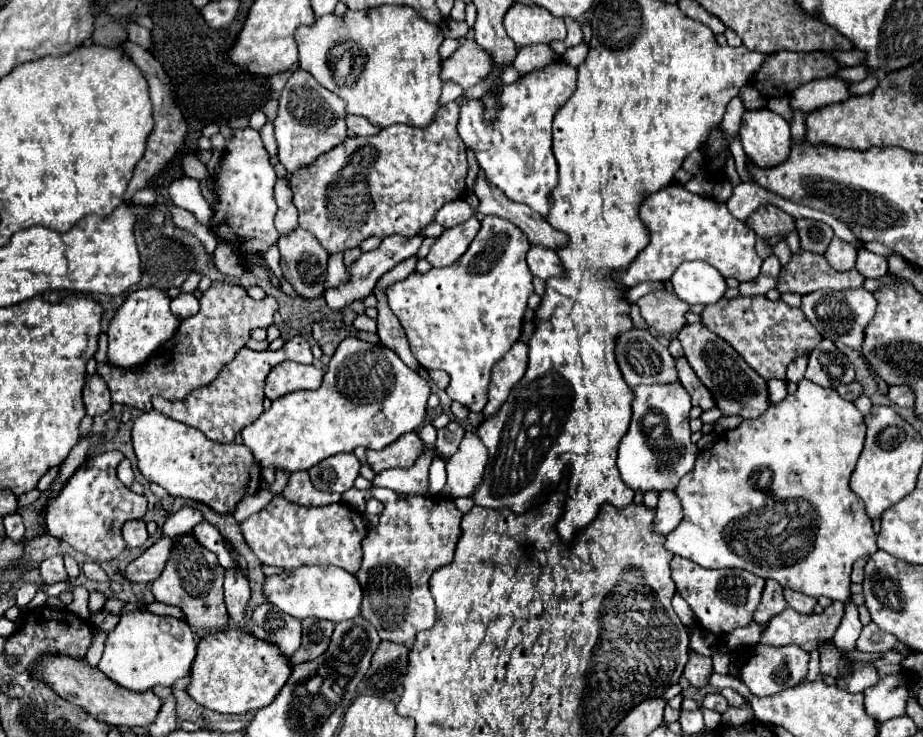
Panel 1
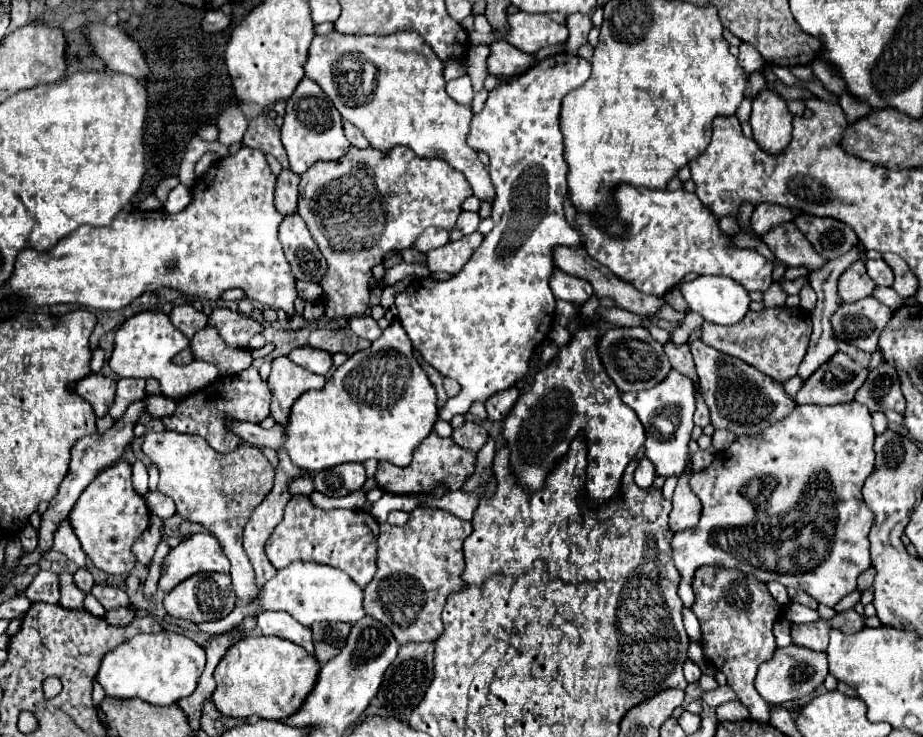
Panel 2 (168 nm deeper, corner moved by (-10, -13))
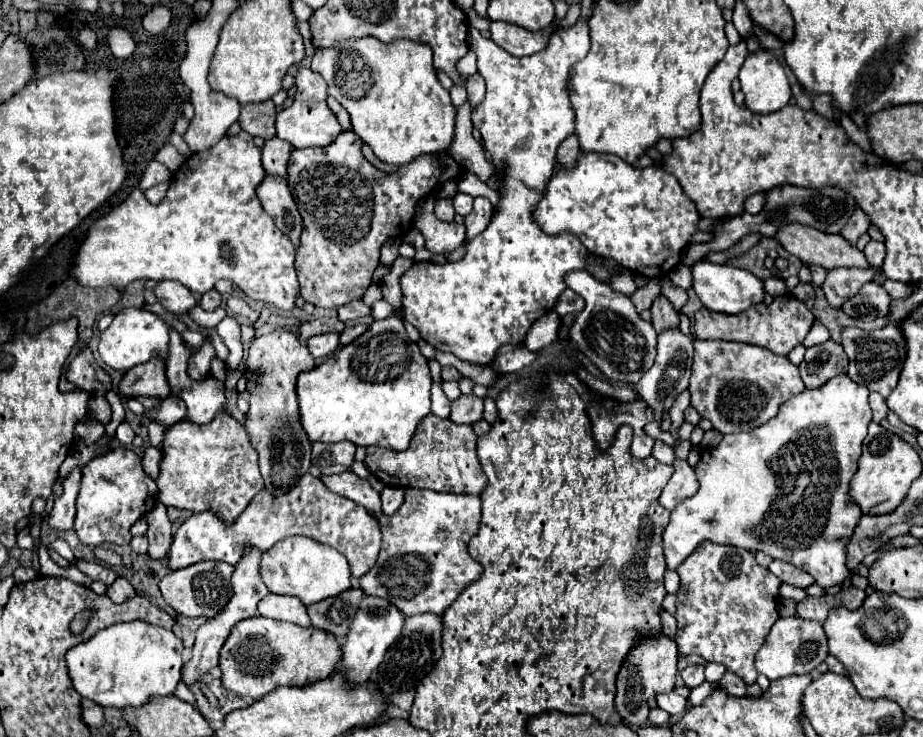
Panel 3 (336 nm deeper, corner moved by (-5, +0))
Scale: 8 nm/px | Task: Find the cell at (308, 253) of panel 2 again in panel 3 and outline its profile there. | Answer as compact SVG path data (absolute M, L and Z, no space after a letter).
M265 175L265 179L257 185L257 197L275 225L295 243L295 247L299 247L301 215L297 213L295 201L287 187L287 179Z

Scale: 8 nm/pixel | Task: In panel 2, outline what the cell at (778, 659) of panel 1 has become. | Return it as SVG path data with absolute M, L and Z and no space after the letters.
M790 644L786 648L776 648L774 656L770 660L766 660L764 664L760 664L758 676L756 676L756 690L758 690L758 694L762 694L762 698L768 704L782 704L786 700L802 698L810 690L818 688L824 682L826 674L828 674L826 654Z

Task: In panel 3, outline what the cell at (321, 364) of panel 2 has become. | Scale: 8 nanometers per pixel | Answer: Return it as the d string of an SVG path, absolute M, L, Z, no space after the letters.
M325 333L325 335L311 337L307 341L307 347L315 359L329 357L339 347L339 333Z

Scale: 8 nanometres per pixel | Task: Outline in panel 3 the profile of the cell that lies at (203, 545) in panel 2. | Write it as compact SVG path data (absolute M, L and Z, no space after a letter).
M307 473L289 493L271 495L267 489L259 491L251 499L249 507L245 507L245 511L231 525L223 523L213 511L193 513L173 537L169 567L183 569L187 565L209 559L237 565L247 545L259 551L267 551L277 541L293 535L305 535L341 551L351 565L353 579L363 577L375 565L381 549L381 531L377 519L373 515L369 517L365 507L329 491L321 479Z

